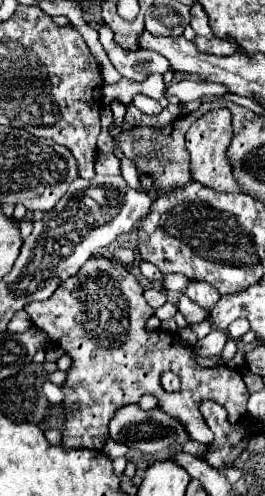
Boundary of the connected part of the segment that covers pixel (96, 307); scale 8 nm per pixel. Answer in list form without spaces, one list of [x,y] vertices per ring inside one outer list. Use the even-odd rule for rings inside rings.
[[[106,257],[88,259],[84,267],[78,271],[78,275],[58,285],[58,291],[54,291],[50,299],[32,301],[24,307],[24,311],[30,315],[36,327],[40,327],[46,335],[50,335],[50,341],[58,343],[72,357],[72,367],[66,373],[66,381],[60,385],[64,393],[64,401],[62,401],[64,425],[60,429],[62,447],[86,447],[86,449],[100,451],[108,441],[108,423],[114,417],[114,413],[128,403],[138,403],[138,399],[144,393],[154,393],[160,401],[158,403],[160,409],[164,409],[168,415],[178,419],[186,427],[190,439],[206,445],[212,443],[212,431],[202,419],[202,413],[198,411],[202,401],[214,401],[225,406],[232,423],[247,424],[249,421],[248,411],[246,411],[248,389],[244,385],[240,371],[230,369],[228,365],[222,365],[218,369],[200,367],[196,363],[194,349],[186,347],[178,339],[178,333],[146,331],[146,321],[154,315],[154,309],[144,301],[138,279],[120,263],[114,263]],[[162,371],[172,371],[180,377],[180,389],[176,393],[166,393],[162,389],[160,385]]]

